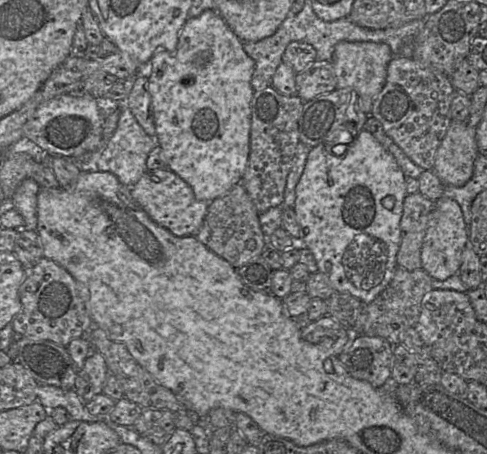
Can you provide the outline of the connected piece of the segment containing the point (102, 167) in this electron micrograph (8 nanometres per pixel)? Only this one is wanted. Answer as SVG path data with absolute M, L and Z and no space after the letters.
M119 102L119 120L117 127L104 148L100 148L92 153L86 153L81 158L75 160L90 161L91 165L82 165L81 171L109 172L113 174L121 184L131 188L142 175L148 171L146 160L149 153L156 147L156 136L148 135L138 123L127 102Z

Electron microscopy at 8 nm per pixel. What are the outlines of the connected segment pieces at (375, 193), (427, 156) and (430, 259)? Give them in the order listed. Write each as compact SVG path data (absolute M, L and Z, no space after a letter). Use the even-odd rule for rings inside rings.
M340 125L334 132L329 134L324 142L313 147L307 157L303 173L296 185L294 211L298 225L300 226L300 240L312 252L318 266L318 272L323 273L331 287L338 293L349 293L364 304L371 303L391 283L397 269L397 254L401 244L400 222L403 215L404 200L407 195L406 176L398 165L396 159L381 145L381 143L368 131L362 129L354 138L345 125ZM339 144L349 145L342 156L333 154L332 148ZM387 196L395 198L395 205L391 210L386 209L382 200Z
M393 57L387 66L384 87L373 102L371 114L383 126L385 133L404 153L424 170L434 170L436 152L451 123L450 105L454 96L450 77L435 68L428 68L409 58Z
M441 197L435 201L434 210L428 221L421 250L422 269L432 279L438 281L445 281L453 275L459 274L462 252L467 245L469 245L469 229L460 205L453 199Z

